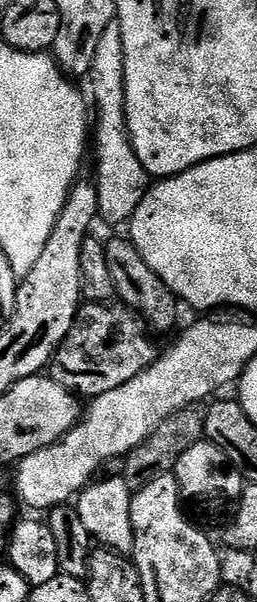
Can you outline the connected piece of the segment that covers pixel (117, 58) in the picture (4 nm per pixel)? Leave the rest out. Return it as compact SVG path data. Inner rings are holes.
M115 18L108 24L96 46L95 57L88 77L89 95L96 106L96 126L92 128L92 140L96 142L96 162L98 164L98 211L99 219L108 224L125 225L144 194L152 186L152 178L140 158L136 157L131 144L126 120L126 79L124 78L124 50L122 31Z

